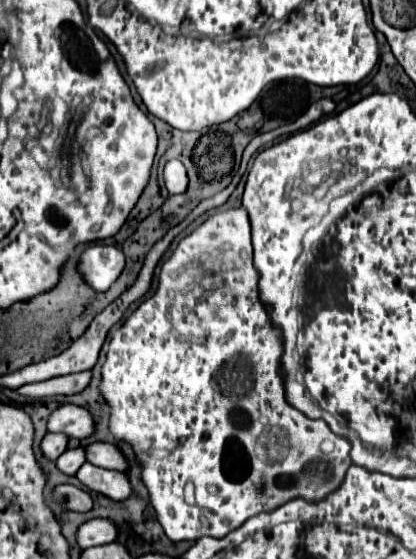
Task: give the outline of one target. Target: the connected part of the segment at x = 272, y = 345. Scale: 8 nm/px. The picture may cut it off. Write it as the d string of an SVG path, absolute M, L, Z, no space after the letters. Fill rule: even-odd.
M244 207L238 209L224 209L224 211L216 211L214 215L210 215L202 225L198 225L190 235L182 237L180 243L176 245L176 249L172 251L172 255L164 261L160 277L158 277L158 289L156 293L142 301L140 307L136 311L130 313L130 317L116 329L112 329L112 339L110 339L110 347L106 353L106 361L102 365L102 383L100 383L100 395L104 397L106 405L108 405L108 429L110 433L132 445L136 459L142 467L140 471L140 479L148 489L148 499L150 505L156 511L156 517L164 529L164 533L168 535L170 541L196 541L200 537L224 537L230 531L238 529L246 519L260 515L260 513L268 513L274 507L284 505L290 499L302 497L310 503L322 501L326 499L330 493L334 493L344 477L348 467L352 465L350 459L350 441L346 437L336 435L328 423L324 419L310 419L304 413L300 413L298 409L294 409L288 401L286 401L286 381L282 375L282 355L284 355L284 341L282 341L282 329L276 327L272 323L272 315L268 311L268 307L260 301L260 291L258 291L258 271L252 265L252 243L250 243L250 217L248 211L244 211ZM266 425L278 425L288 433L290 445L288 445L288 453L278 459L278 461L268 461L268 459L260 459L256 455L256 441L260 437L260 433L266 429ZM314 459L324 459L328 461L330 469L332 469L332 481L320 481L314 483L316 479L308 479L308 475L304 473L304 467L314 461ZM186 483L194 485L194 495L192 499L186 497L184 487Z

